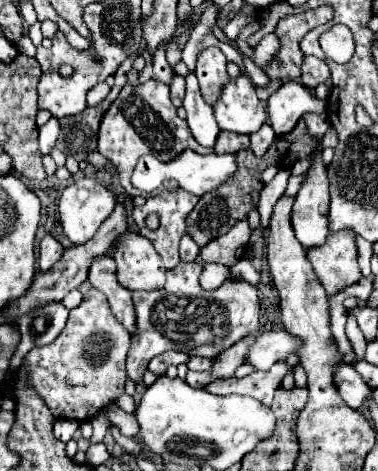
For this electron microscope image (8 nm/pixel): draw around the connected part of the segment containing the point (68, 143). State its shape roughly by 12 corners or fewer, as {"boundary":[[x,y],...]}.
{"boundary":[[130,56],[114,74],[106,100],[60,120],[58,150],[88,162],[100,120],[128,82]]}

